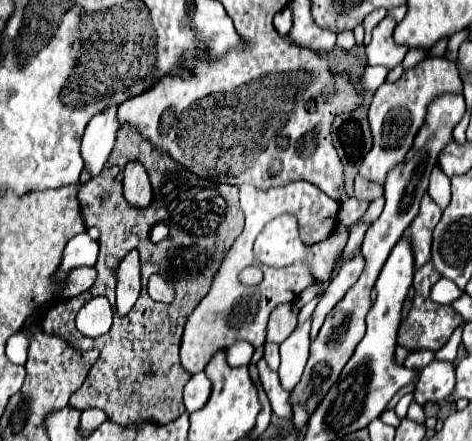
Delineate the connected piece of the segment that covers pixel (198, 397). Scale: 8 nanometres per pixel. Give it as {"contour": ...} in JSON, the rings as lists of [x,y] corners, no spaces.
{"contour":[[[205,372],[193,374],[191,380],[185,384],[185,392],[183,392],[183,404],[187,412],[195,412],[203,408],[205,402],[209,400],[209,394],[211,394],[211,382],[205,376]]]}

